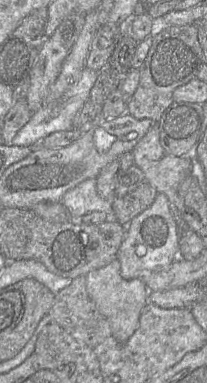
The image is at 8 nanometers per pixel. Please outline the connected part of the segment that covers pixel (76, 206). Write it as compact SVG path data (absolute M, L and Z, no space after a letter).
M87 179L68 190L60 202L68 209L73 220L79 220L83 215L99 211L106 213L107 221L115 221L112 201L98 195L96 179Z

